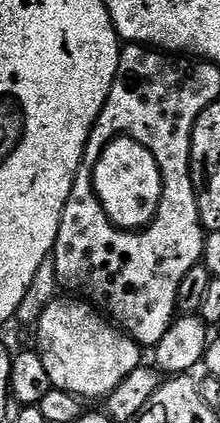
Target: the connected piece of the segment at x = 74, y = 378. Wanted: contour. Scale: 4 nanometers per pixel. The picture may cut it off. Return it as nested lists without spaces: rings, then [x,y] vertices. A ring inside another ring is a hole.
[[[56,297],[41,313],[37,330],[37,350],[41,361],[45,361],[52,388],[67,391],[80,400],[102,400],[141,366],[139,344],[82,298]]]

